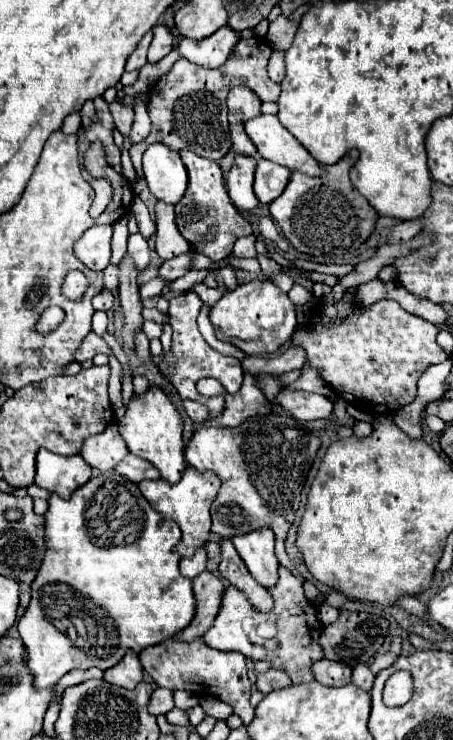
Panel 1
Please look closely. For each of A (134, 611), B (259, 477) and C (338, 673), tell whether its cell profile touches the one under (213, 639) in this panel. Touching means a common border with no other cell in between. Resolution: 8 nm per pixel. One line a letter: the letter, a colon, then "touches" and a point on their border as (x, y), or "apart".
A: apart
B: touches (286, 567)
C: touches (312, 664)

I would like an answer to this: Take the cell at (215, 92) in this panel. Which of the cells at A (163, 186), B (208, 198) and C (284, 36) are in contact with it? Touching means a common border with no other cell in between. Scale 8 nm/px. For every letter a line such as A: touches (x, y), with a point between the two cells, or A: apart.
A: touches (153, 144)
B: touches (198, 154)
C: touches (268, 44)

